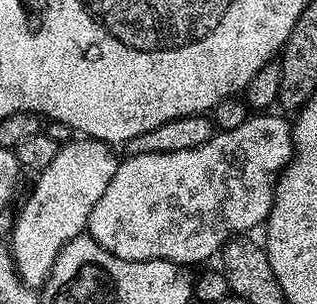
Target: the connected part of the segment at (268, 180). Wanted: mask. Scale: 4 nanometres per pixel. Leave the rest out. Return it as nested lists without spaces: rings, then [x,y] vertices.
[[[251,114],[242,125],[236,126],[236,130],[215,131],[214,137],[208,142],[204,142],[204,146],[196,146],[192,150],[176,150],[164,154],[127,155],[126,160],[123,159],[119,163],[116,174],[112,174],[112,182],[108,182],[108,190],[104,190],[100,202],[96,202],[96,206],[92,206],[92,214],[86,223],[86,232],[100,246],[104,246],[104,250],[116,254],[116,258],[125,260],[170,260],[174,264],[195,266],[194,264],[208,259],[209,256],[217,257],[221,253],[222,247],[233,236],[253,233],[253,228],[261,229],[265,225],[268,214],[274,205],[274,195],[278,179],[282,177],[282,169],[287,168],[290,159],[294,157],[294,130],[291,121],[285,115],[282,115],[283,117],[270,115],[274,114]]]

